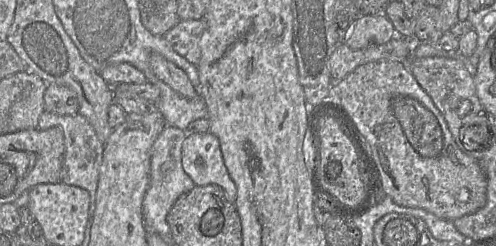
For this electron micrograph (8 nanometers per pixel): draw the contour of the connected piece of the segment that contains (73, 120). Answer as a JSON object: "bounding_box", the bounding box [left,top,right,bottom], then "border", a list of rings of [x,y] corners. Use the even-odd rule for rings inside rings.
{"bounding_box":[38,111,104,222],"border":[[[44,111],[38,122],[38,129],[46,130],[52,127],[61,127],[64,133],[65,151],[60,180],[67,185],[78,186],[89,192],[89,222],[93,219],[96,208],[96,193],[100,167],[103,161],[104,144],[99,140],[89,121],[79,113],[75,115],[58,115]]]}

